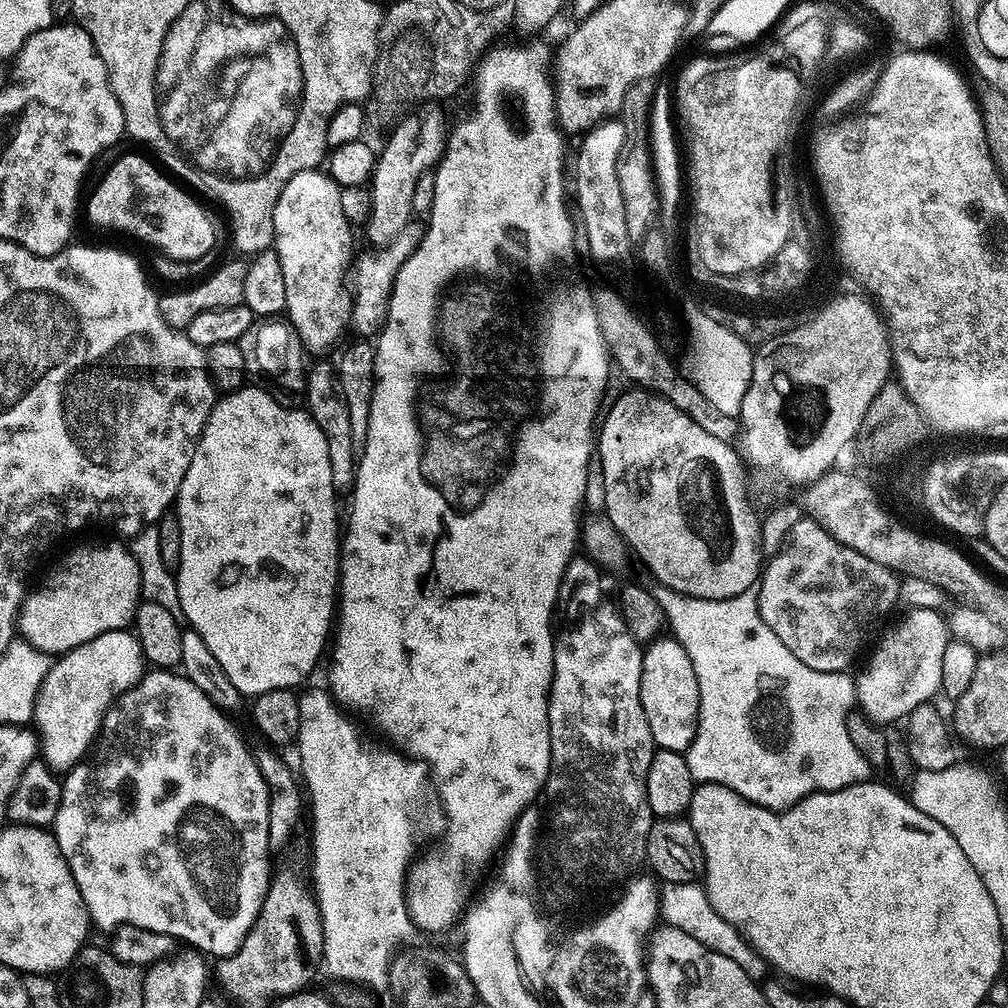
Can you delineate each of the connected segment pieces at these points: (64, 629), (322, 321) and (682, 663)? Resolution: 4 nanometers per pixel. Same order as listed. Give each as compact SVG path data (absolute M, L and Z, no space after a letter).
M116 540L105 544L80 544L70 549L57 562L56 569L25 595L20 605L18 632L26 643L49 654L63 654L82 646L82 642L90 642L90 638L98 638L98 634L127 629L135 621L136 610L142 603L140 570L129 545Z
M311 168L305 172L294 174L294 178L290 178L290 182L286 182L286 186L274 206L274 251L278 254L278 262L282 262L282 275L284 275L286 281L286 306L284 307L284 312L286 313L288 323L296 329L298 338L304 343L305 349L309 353L330 351L343 338L344 331L349 331L352 323L352 303L354 296L350 291L349 285L348 288L344 285L344 279L347 276L349 279L350 265L354 260L354 252L352 256L352 232L354 232L354 228L353 225L349 224L346 214L342 214L342 194L340 193L340 189L340 185L328 175L327 171Z
M657 638L644 648L642 682L640 683L642 710L646 714L646 722L650 722L650 734L656 748L669 748L675 752L687 753L696 736L696 723L700 717L698 678L694 678L694 662L690 662L690 654L686 654L686 650L674 638L664 639Z

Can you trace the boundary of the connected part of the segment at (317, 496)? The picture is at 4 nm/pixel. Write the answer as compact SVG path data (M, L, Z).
M245 386L217 399L210 410L210 418L202 430L200 441L196 443L190 470L186 470L186 478L182 478L182 486L176 495L174 514L180 527L180 563L174 573L178 600L187 625L206 642L210 653L222 664L226 676L244 698L261 696L266 694L266 690L295 689L296 684L303 685L303 680L315 670L320 655L323 652L325 655L334 628L340 582L342 516L336 513L336 499L338 493L330 474L330 450L326 450L326 434L322 434L318 422L314 422L307 410L300 406L279 404L266 389L259 386Z

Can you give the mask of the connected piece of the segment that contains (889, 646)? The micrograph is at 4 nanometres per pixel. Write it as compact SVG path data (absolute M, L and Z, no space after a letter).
M913 608L881 638L864 672L855 673L856 704L876 726L892 726L907 718L916 706L940 692L942 654L950 635L945 617L935 608Z

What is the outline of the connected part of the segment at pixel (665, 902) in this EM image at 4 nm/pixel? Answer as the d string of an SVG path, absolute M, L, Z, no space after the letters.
M664 882L658 892L658 912L661 919L676 929L680 929L701 942L709 952L723 954L738 966L746 970L746 974L756 983L767 979L770 970L767 961L760 958L736 928L730 926L725 919L717 914L709 902L708 893L699 883L668 883Z

